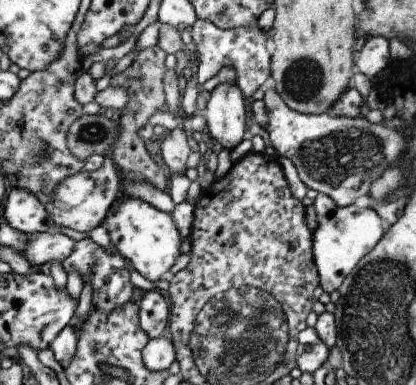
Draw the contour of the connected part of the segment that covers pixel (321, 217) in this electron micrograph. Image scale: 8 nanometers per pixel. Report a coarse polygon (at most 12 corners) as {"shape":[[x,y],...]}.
{"shape":[[362,202],[313,203],[313,255],[324,292],[339,290],[382,238]]}

